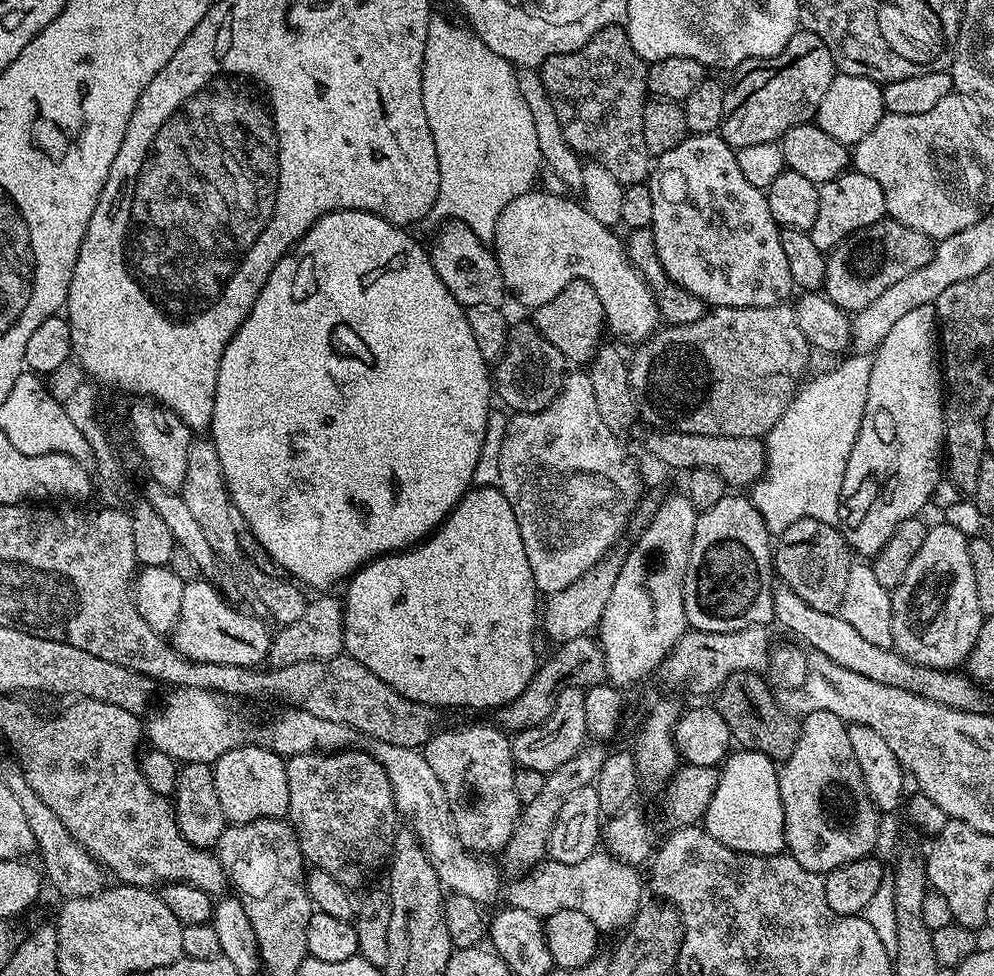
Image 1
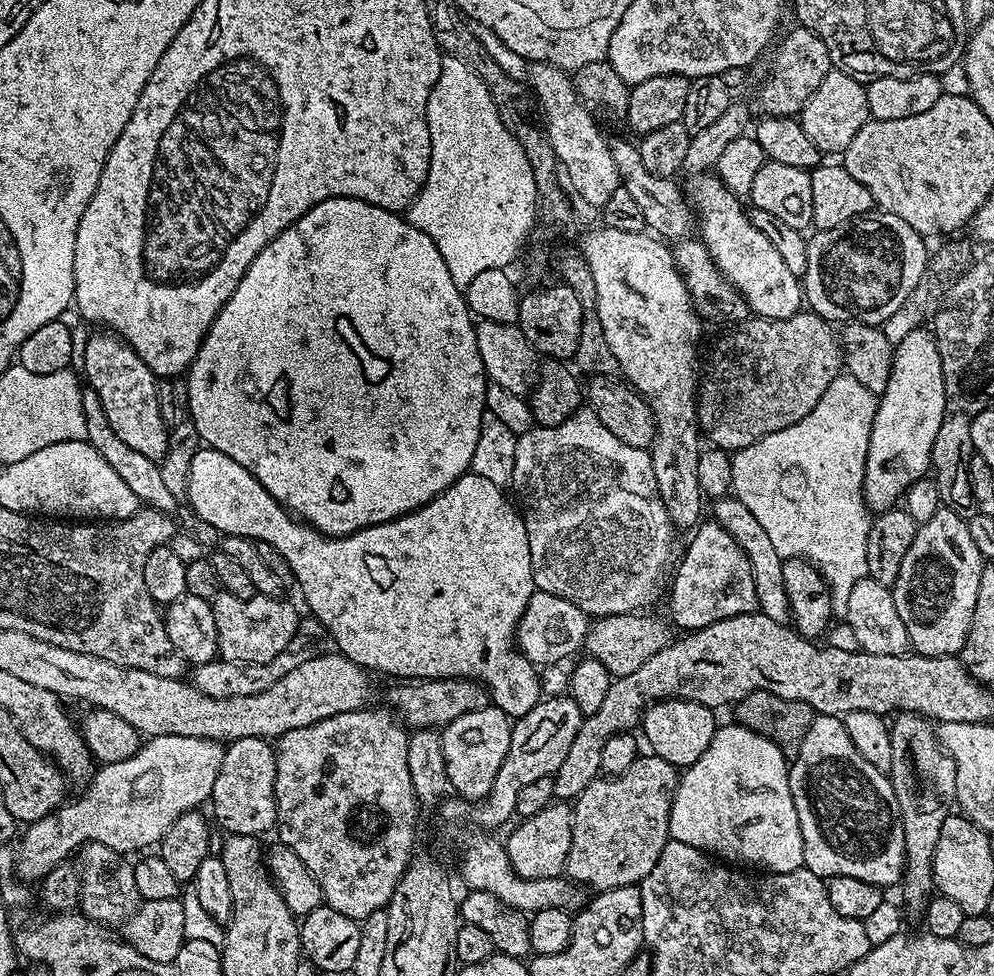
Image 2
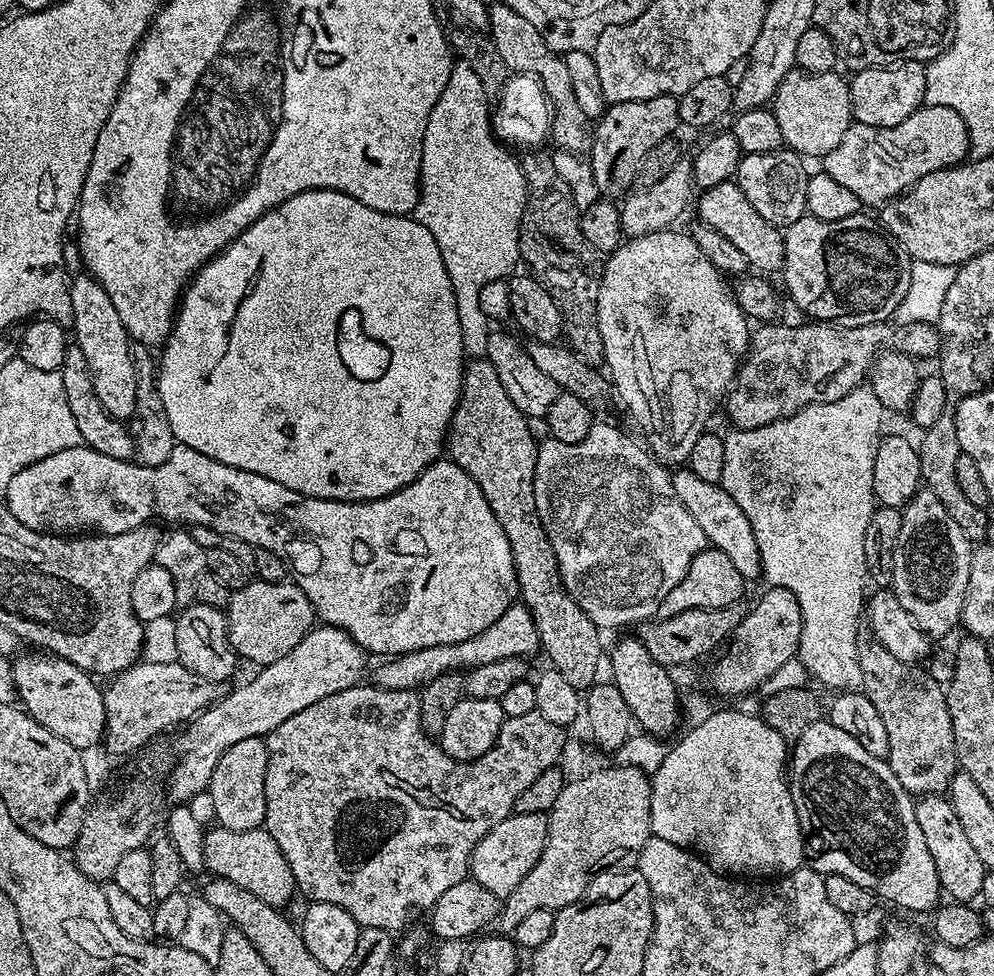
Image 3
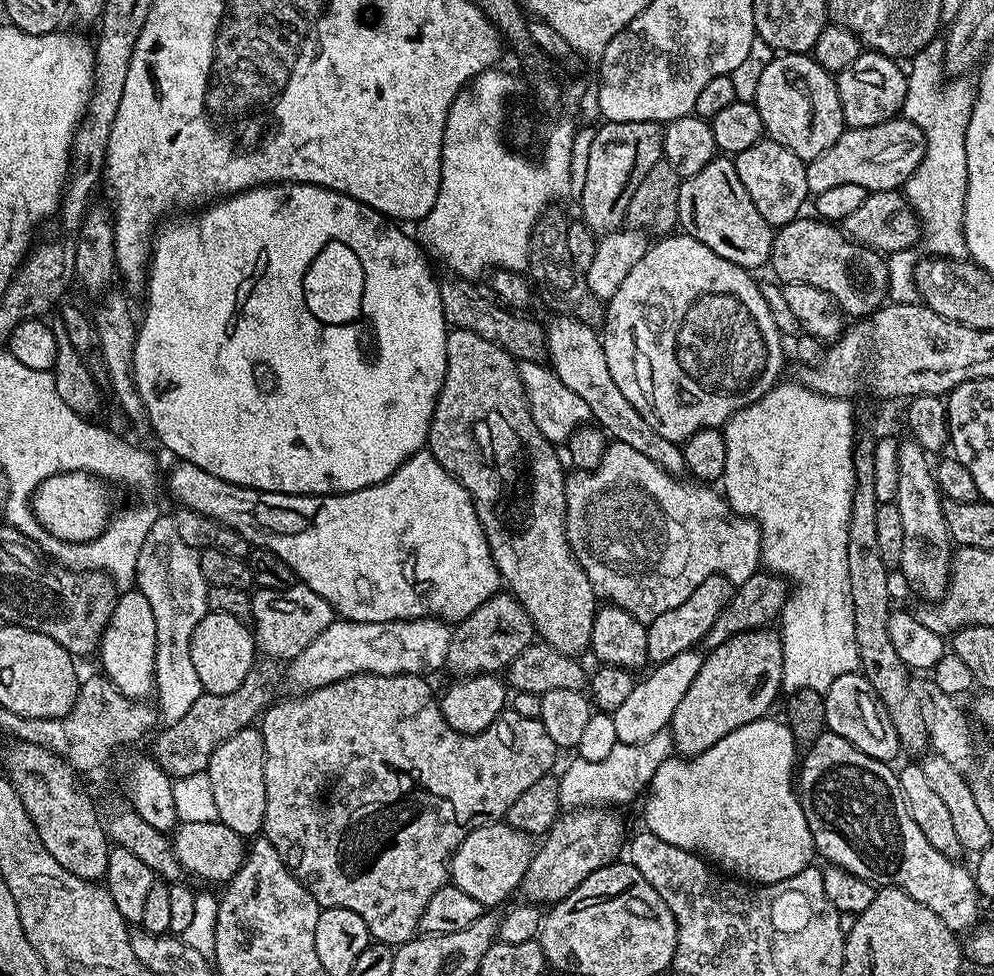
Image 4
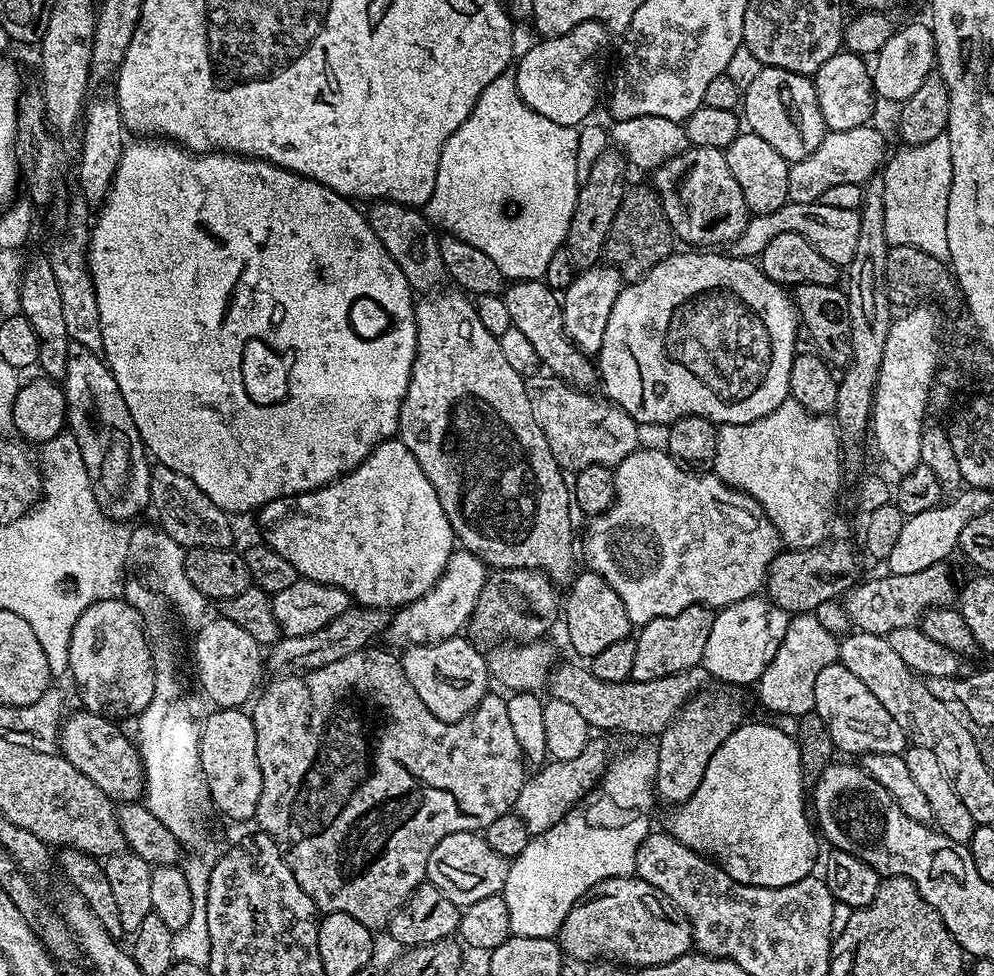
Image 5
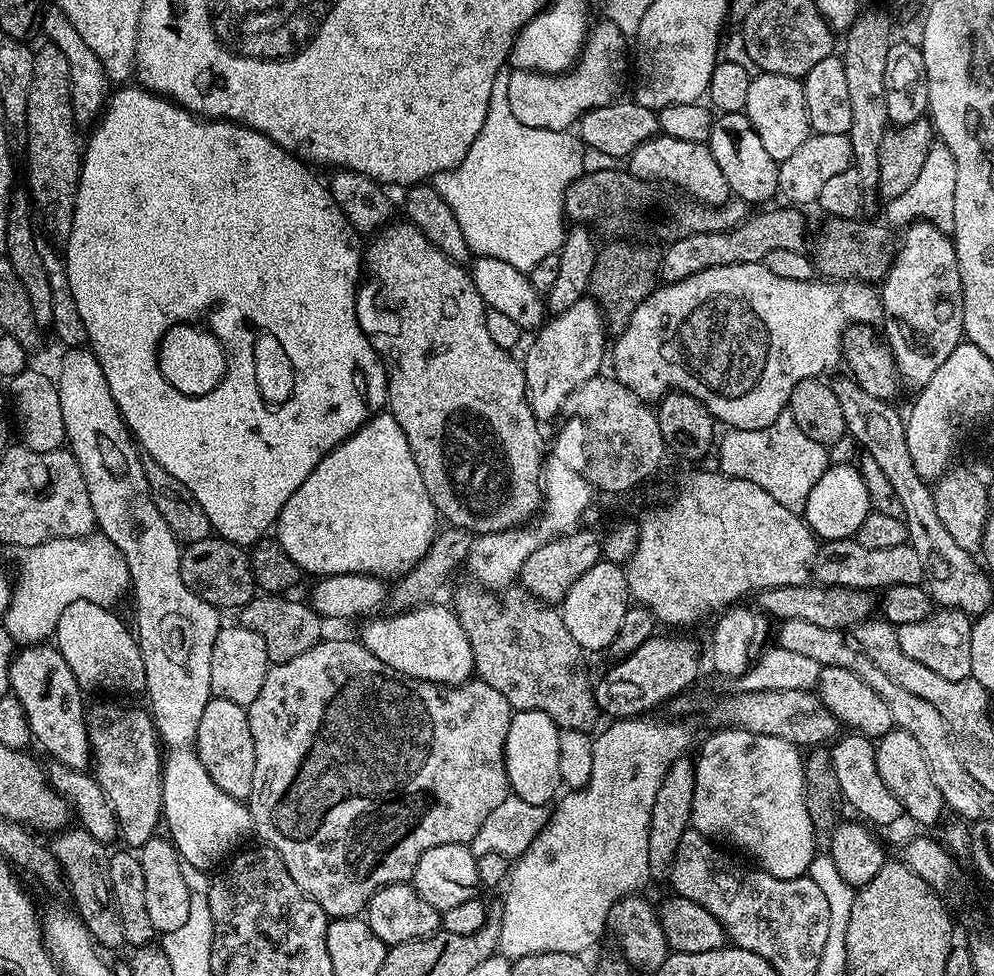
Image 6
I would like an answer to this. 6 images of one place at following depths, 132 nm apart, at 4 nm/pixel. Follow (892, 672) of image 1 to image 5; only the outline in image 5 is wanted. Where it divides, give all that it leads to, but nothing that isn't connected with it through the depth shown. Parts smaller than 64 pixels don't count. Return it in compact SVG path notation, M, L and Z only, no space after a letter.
M517 280L505 287L502 297L507 309L510 310L513 329L516 332L520 331L528 339L528 344L536 351L537 358L552 371L549 373L555 379L581 390L592 390L597 387L597 365L589 353L583 352L568 337L564 325L564 306L557 289L549 288L544 280Z

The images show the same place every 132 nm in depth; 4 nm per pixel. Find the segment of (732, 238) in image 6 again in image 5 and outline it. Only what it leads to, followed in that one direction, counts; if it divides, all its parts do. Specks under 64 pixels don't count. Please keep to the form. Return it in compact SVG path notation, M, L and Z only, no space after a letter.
M791 202L783 204L778 210L761 216L753 215L749 219L746 230L742 230L735 240L731 241L730 252L741 258L758 258L767 244L778 234L802 234L826 262L834 262L838 266L846 266L854 258L854 246L858 246L858 230L860 214L855 208L842 210L838 206L826 206L822 203Z

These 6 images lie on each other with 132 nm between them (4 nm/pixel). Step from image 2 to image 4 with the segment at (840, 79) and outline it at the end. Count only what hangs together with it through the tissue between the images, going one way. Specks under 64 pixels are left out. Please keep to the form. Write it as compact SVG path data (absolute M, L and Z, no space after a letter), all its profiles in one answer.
M805 53L773 55L758 79L754 103L758 114L762 114L767 139L786 146L786 150L805 162L830 150L846 130L835 75Z

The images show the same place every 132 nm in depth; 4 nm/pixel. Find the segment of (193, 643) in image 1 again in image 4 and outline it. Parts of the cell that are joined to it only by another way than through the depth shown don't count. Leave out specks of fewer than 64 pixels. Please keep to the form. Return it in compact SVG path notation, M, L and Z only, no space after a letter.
M297 583L286 590L266 590L256 588L251 593L252 598L252 622L251 629L256 638L257 649L265 657L287 662L293 660L326 626L330 626L334 619L334 613L326 602L314 590L307 588L305 584Z

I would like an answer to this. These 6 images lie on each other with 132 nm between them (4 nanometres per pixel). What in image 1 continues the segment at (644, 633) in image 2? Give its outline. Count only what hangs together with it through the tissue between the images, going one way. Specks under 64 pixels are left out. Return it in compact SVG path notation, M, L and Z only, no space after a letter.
M591 635L570 638L570 642L559 645L557 652L548 661L541 663L530 678L526 690L509 704L495 709L494 720L505 733L515 734L527 728L536 728L550 714L554 714L554 706L558 706L558 698L566 690L575 688L589 689L596 684L603 684L608 680L606 658L599 643Z

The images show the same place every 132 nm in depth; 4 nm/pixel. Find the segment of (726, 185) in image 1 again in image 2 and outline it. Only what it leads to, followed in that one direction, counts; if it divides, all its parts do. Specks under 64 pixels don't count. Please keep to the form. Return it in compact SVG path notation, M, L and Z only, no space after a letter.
M692 174L687 178L689 180L688 188L686 184L686 199L692 206L698 232L700 228L698 239L706 246L710 258L714 258L721 274L740 291L742 298L746 298L749 309L757 317L767 320L790 318L801 311L804 304L801 279L790 273L774 244L753 226L749 209L747 207L744 209L740 205L743 204L741 197L735 196L715 174Z

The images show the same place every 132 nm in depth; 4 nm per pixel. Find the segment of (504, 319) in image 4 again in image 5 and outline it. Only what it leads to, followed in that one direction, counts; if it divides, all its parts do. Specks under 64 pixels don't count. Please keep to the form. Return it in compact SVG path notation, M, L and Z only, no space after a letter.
M381 200L369 208L372 209L367 209L366 215L376 236L383 240L388 253L400 264L413 289L440 286L435 284L442 283L444 276L446 280L446 269L440 253L440 236L433 221L423 211L406 204L395 204L392 200Z

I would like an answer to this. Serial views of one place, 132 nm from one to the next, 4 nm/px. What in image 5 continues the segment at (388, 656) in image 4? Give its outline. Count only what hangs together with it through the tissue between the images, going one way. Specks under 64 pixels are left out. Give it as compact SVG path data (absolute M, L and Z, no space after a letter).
M467 550L453 551L451 559L448 560L448 569L440 576L440 581L413 604L405 604L397 609L389 619L387 643L393 649L407 650L415 644L437 644L451 636L461 635L468 619L474 614L474 606L478 606L489 575L489 565L475 553Z

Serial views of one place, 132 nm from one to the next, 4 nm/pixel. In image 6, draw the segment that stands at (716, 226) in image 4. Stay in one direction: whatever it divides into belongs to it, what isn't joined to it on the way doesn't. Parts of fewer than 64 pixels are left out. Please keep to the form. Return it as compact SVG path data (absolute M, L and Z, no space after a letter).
M657 134L642 142L642 146L638 146L632 155L627 157L626 170L639 180L667 182L673 189L700 201L705 206L724 204L730 198L726 177L722 175L718 162L714 162L714 154L710 154L707 143L682 142L682 138Z

